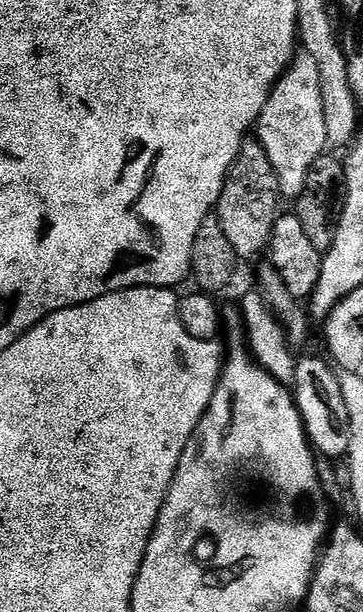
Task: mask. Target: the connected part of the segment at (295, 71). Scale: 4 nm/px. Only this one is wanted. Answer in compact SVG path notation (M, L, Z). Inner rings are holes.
M299 50L297 54L295 54L293 63L287 67L286 72L282 74L281 78L278 79L278 84L272 89L272 93L268 97L268 101L264 105L264 109L260 113L260 117L258 118L258 122L256 124L256 138L258 142L264 145L264 153L268 153L268 161L272 161L272 169L278 178L279 192L281 192L285 198L287 195L287 197L290 198L290 201L294 201L297 200L300 193L304 193L304 181L308 181L308 169L312 169L312 161L319 159L327 150L327 137L328 128L324 125L324 89L320 85L320 69L316 65L316 60L314 60L308 52Z

